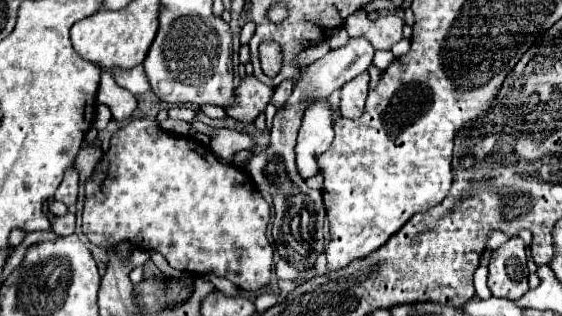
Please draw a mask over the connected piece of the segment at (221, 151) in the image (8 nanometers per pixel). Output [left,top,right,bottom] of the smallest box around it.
[189,118,255,164]

